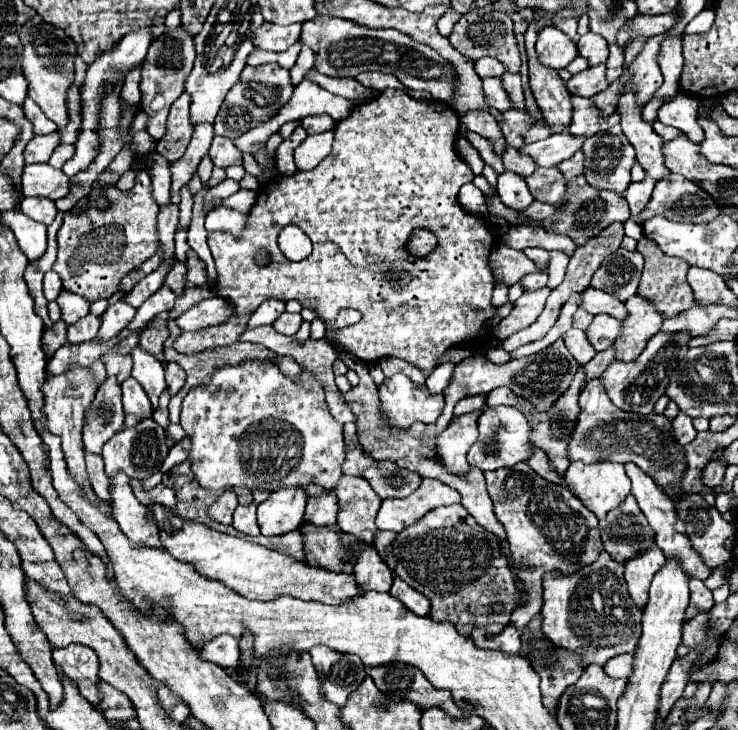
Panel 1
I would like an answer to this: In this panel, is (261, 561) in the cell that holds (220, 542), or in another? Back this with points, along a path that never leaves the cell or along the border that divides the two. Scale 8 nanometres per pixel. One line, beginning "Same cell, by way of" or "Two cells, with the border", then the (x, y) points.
Same cell, by way of (241, 550)

